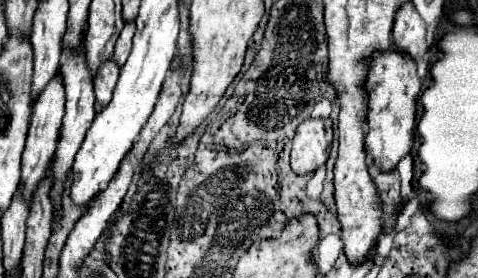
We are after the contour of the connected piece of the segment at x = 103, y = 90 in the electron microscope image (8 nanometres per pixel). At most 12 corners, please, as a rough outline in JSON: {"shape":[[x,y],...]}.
{"shape":[[110,58],[94,76],[96,100],[112,98],[118,64]]}

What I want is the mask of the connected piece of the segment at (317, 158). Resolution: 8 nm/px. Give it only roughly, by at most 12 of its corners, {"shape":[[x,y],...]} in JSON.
{"shape":[[306,118],[292,140],[300,176],[328,160],[330,118]]}

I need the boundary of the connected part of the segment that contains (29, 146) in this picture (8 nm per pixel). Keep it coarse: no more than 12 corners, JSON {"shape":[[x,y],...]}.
{"shape":[[58,72],[40,92],[22,156],[30,202],[56,152],[64,118]]}

